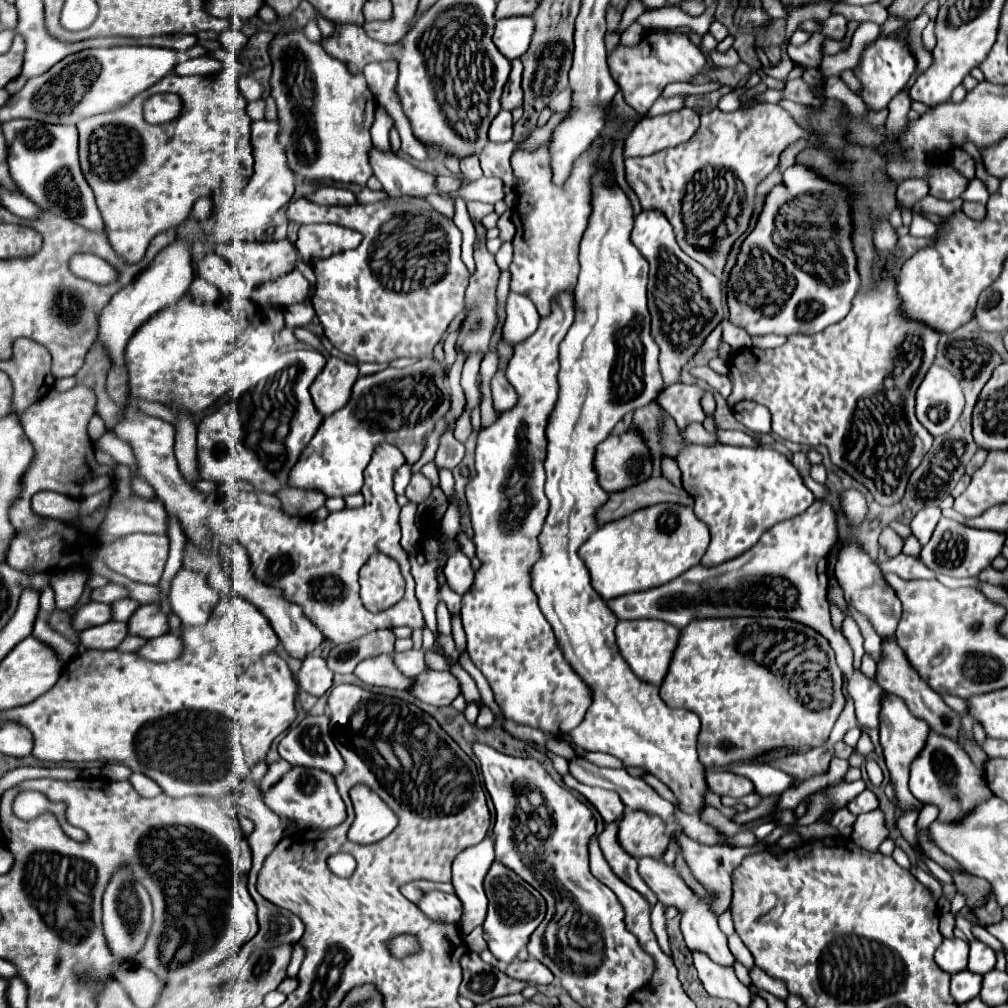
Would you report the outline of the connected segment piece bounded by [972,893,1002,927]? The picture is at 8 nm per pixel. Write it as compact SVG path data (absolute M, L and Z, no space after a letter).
M992 893L988 895L988 901L986 905L980 905L980 907L972 907L972 913L976 915L976 921L980 927L986 927L986 925L994 925L996 921L1002 919L1002 907L996 905L996 899L992 897Z

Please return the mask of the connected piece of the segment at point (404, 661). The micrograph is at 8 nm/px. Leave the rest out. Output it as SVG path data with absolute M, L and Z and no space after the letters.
M410 649L410 651L404 651L404 653L396 653L394 661L396 661L398 669L408 677L418 677L420 673L428 671L428 665L424 661L424 651L422 649L420 651Z

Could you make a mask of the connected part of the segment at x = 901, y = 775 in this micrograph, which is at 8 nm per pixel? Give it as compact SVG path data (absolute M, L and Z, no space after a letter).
M886 693L882 697L882 709L880 709L880 745L884 751L884 759L892 777L892 783L896 785L896 817L900 817L900 813L904 809L920 809L922 803L919 802L909 791L908 773L910 773L910 763L918 757L920 749L926 745L926 737L928 737L928 725L926 721L920 721L918 717L914 717L908 709L908 705L904 703L902 697Z

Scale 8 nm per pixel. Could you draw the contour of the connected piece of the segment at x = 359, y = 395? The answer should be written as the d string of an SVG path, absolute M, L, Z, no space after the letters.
M422 357L404 369L388 367L376 375L360 377L354 383L352 399L348 401L348 405L324 419L314 439L300 455L296 467L292 469L290 485L304 487L304 489L320 489L328 497L356 495L364 485L362 473L370 463L370 457L378 443L392 441L392 445L396 445L404 453L408 465L414 465L424 451L424 437L436 427L438 421L442 421L448 415L448 411L450 411L450 387L448 387L446 369L444 369L444 363L438 363L434 357Z

